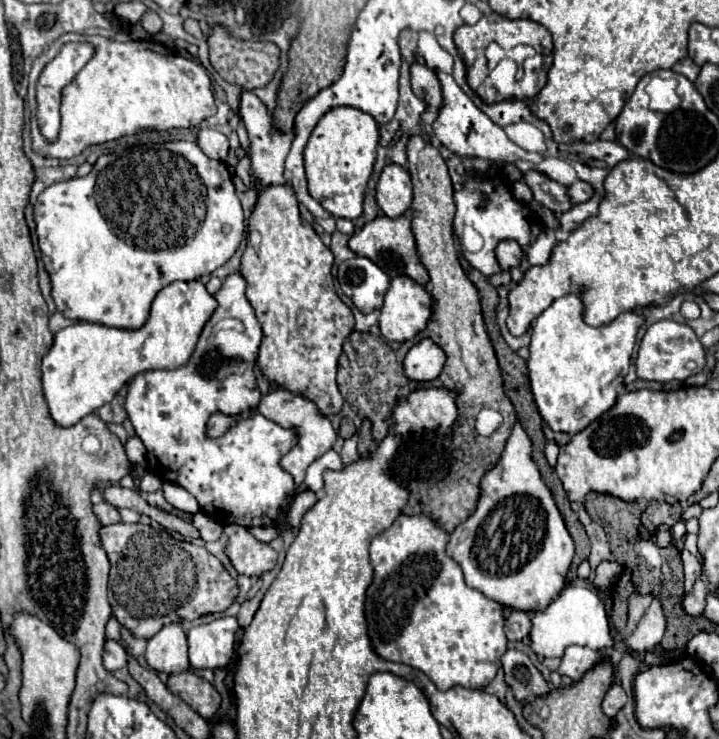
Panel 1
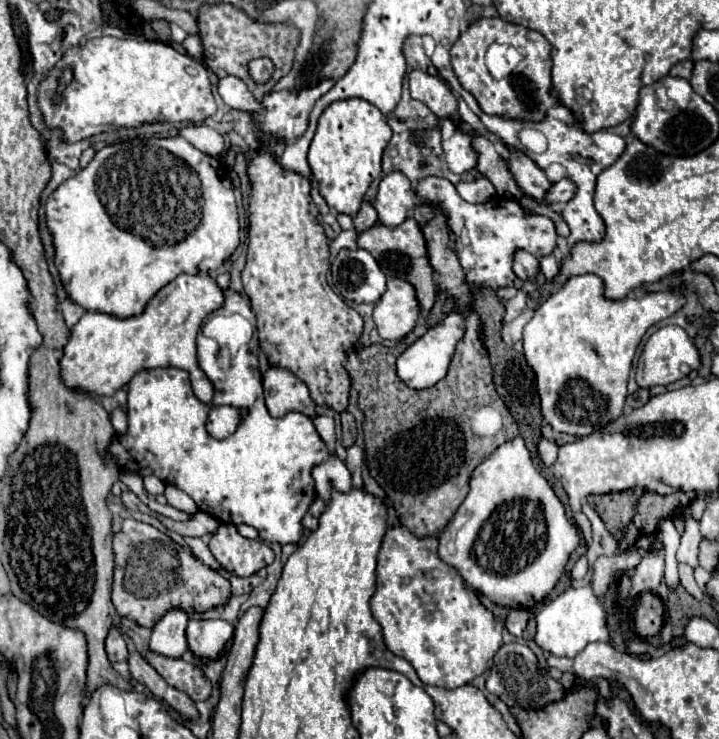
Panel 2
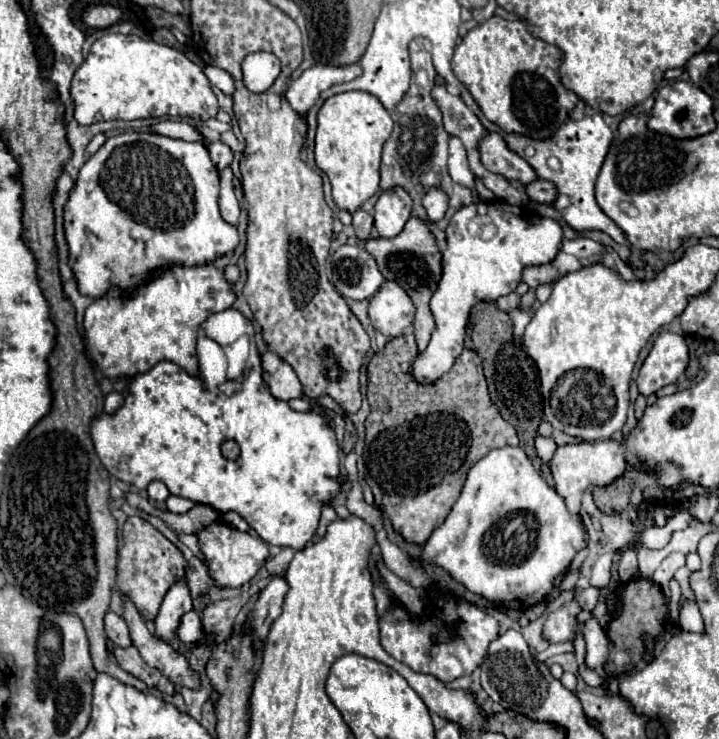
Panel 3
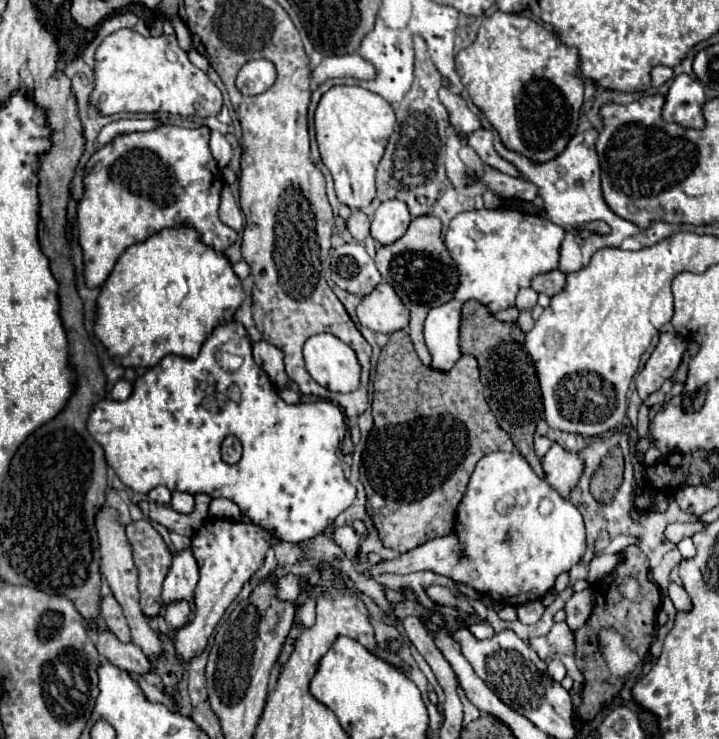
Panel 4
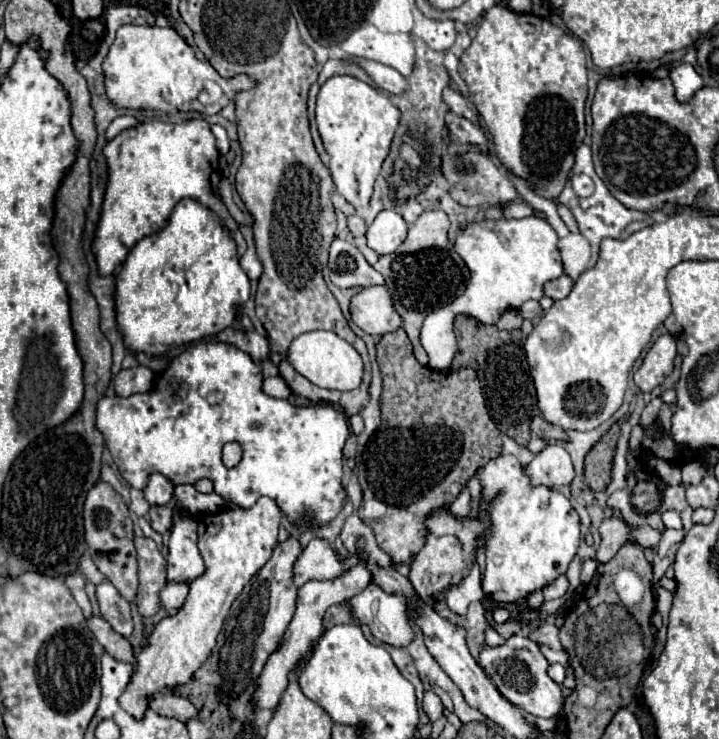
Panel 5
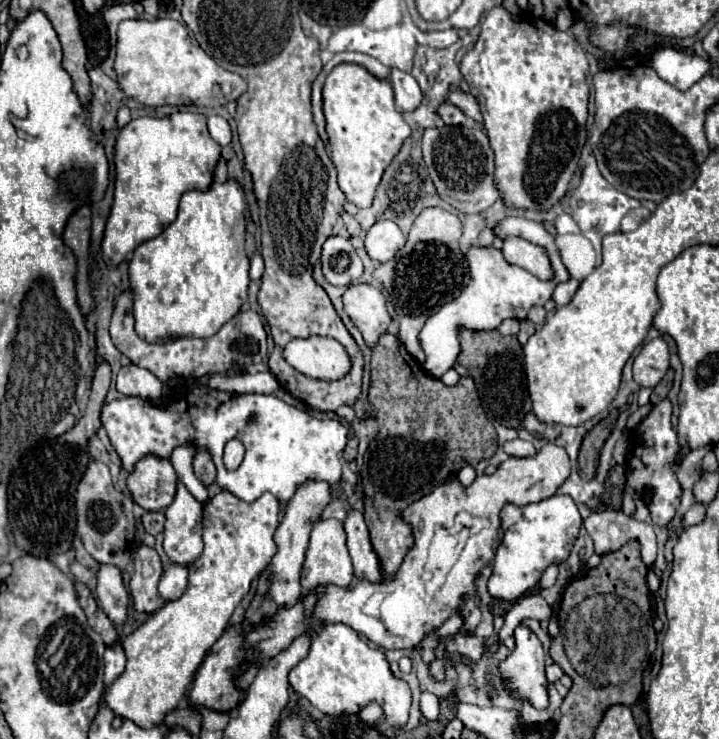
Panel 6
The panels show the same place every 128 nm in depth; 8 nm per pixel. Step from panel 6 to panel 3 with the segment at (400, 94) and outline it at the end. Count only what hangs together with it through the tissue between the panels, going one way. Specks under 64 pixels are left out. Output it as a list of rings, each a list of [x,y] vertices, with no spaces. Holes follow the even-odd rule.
[[[316,64],[308,70],[302,72],[300,78],[292,80],[290,88],[286,90],[286,98],[290,106],[298,114],[306,114],[312,104],[318,100],[320,92],[330,88],[332,84],[342,84],[348,80],[358,78],[362,72],[360,64],[350,64],[350,66],[330,66],[330,64]]]

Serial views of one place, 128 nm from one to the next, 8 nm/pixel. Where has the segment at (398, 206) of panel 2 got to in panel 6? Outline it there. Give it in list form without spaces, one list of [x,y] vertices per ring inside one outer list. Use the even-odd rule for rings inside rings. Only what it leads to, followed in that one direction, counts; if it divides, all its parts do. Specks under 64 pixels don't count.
[[[392,220],[376,222],[366,232],[366,238],[364,238],[366,252],[376,264],[392,260],[392,256],[396,256],[396,252],[404,248],[404,244],[406,244],[406,238]]]

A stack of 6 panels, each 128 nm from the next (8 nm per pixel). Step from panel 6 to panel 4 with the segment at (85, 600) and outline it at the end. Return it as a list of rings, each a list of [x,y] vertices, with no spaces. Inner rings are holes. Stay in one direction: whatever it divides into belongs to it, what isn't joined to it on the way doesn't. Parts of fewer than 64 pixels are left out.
[[[98,628],[96,632],[96,648],[98,652],[110,660],[114,666],[130,672],[130,674],[140,674],[140,672],[148,672],[150,670],[150,662],[146,658],[146,654],[142,652],[140,646],[128,642],[120,642],[112,632],[108,632],[106,628]]]

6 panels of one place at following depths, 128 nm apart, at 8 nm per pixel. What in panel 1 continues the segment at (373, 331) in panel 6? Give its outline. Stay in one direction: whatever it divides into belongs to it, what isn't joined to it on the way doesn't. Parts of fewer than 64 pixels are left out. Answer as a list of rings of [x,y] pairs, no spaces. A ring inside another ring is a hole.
[[[396,276],[380,308],[380,332],[386,340],[414,338],[432,314],[432,298],[408,276]]]

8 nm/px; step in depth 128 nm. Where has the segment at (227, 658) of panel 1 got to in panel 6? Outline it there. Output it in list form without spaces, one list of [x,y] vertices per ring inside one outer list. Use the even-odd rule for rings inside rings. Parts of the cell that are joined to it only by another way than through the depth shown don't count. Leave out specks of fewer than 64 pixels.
[[[170,564],[158,584],[158,592],[164,600],[172,600],[182,596],[188,584],[188,568],[184,564]]]

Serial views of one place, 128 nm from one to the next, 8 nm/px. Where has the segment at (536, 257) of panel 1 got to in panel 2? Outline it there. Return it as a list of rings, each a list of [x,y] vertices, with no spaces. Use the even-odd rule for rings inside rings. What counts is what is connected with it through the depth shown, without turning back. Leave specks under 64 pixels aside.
[[[544,256],[544,258],[540,260],[540,264],[542,264],[542,274],[544,274],[546,282],[552,282],[552,280],[558,276],[558,272],[560,272],[560,268],[556,266],[554,256]]]

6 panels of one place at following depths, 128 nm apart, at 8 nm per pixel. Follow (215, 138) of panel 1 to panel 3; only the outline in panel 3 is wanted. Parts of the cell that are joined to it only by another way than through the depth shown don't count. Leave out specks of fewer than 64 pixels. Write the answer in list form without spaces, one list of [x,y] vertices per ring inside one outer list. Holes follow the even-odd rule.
[[[166,120],[166,122],[158,122],[150,126],[152,132],[162,134],[162,136],[170,136],[170,138],[182,138],[182,140],[204,140],[190,124],[186,122],[176,122],[176,120]]]

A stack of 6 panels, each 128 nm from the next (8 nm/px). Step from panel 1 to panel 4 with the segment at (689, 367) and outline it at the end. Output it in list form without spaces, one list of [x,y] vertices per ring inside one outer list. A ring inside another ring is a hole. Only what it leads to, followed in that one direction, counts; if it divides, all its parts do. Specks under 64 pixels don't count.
[[[662,332],[660,342],[650,354],[644,370],[636,376],[636,390],[642,400],[656,392],[678,368],[682,354],[686,350],[686,340],[680,334]]]

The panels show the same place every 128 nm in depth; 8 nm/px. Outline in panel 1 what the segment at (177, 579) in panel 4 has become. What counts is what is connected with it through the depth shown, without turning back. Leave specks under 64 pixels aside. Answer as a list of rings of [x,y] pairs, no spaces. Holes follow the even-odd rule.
[[[180,622],[166,624],[156,636],[148,640],[146,660],[154,670],[166,674],[174,674],[190,668],[188,640]]]

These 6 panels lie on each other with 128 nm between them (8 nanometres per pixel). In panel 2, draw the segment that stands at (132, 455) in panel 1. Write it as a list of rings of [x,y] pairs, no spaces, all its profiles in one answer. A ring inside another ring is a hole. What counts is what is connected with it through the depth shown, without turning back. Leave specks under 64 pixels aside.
[[[114,408],[110,412],[110,418],[112,418],[112,426],[116,430],[116,434],[122,434],[126,430],[126,414],[122,408]]]

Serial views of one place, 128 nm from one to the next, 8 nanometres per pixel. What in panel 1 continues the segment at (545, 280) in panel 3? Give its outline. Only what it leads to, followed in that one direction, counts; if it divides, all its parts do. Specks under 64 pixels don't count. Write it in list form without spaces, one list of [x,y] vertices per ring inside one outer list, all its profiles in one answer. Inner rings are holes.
[[[504,240],[496,248],[496,258],[498,258],[502,270],[508,272],[510,268],[518,268],[520,266],[520,262],[524,258],[524,250],[522,250],[522,246],[518,242]]]

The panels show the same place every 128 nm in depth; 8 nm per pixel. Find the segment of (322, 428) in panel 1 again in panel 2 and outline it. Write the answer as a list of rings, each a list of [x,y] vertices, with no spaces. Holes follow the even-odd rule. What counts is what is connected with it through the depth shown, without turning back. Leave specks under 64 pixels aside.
[[[270,366],[266,370],[264,396],[268,412],[272,416],[284,416],[290,410],[302,412],[306,416],[316,414],[316,404],[312,402],[306,384],[286,368]]]

